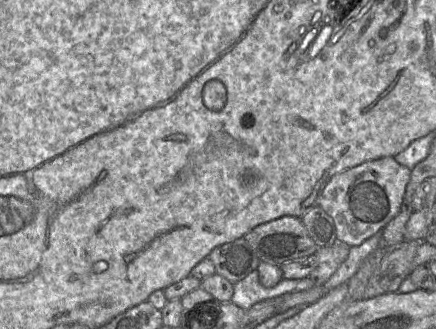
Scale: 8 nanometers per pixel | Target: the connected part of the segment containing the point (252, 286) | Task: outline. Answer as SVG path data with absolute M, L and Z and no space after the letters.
M255 269L245 278L233 284L234 293L230 302L246 311L258 302L275 299L285 293L296 291L297 284L297 279L283 278L274 287L265 287L260 283L259 273Z

